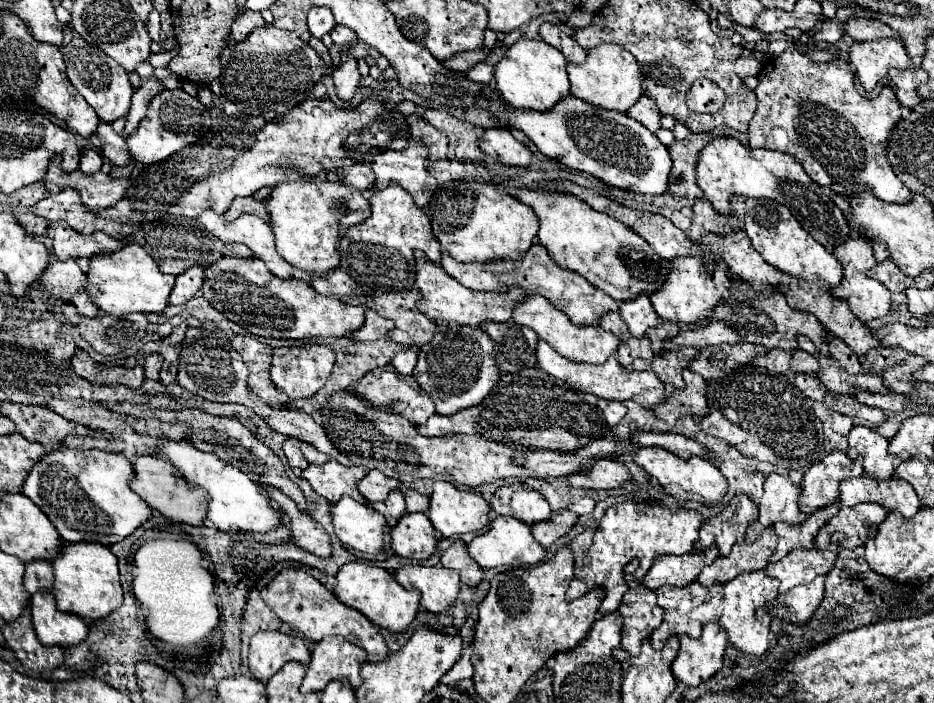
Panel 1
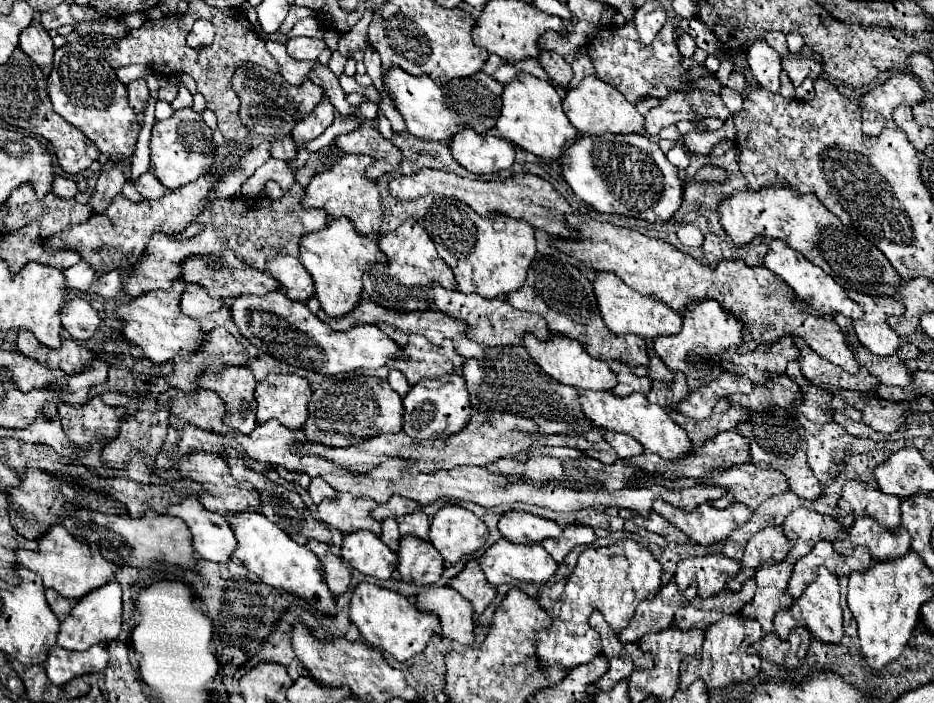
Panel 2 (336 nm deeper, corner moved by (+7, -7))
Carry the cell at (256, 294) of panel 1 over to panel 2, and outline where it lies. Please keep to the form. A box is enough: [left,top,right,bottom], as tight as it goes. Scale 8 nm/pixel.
[231,291,403,375]

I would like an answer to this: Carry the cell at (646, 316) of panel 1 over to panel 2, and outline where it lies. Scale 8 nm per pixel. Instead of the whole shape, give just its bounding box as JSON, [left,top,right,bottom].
[647,341,675,383]

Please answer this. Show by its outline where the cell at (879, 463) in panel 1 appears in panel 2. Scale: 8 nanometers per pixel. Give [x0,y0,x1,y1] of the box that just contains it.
[839,481,899,531]

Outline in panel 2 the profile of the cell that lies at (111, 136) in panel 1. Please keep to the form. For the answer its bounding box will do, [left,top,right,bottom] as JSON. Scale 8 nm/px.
[133,171,167,199]

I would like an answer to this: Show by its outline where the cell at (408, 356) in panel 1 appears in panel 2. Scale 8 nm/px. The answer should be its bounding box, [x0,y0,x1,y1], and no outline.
[387,369,409,397]

